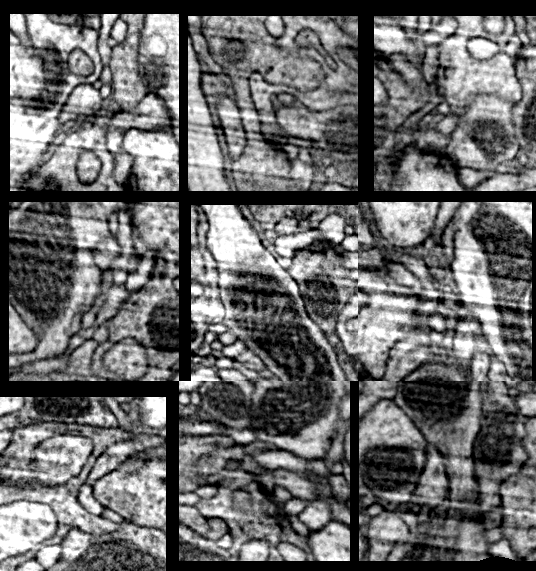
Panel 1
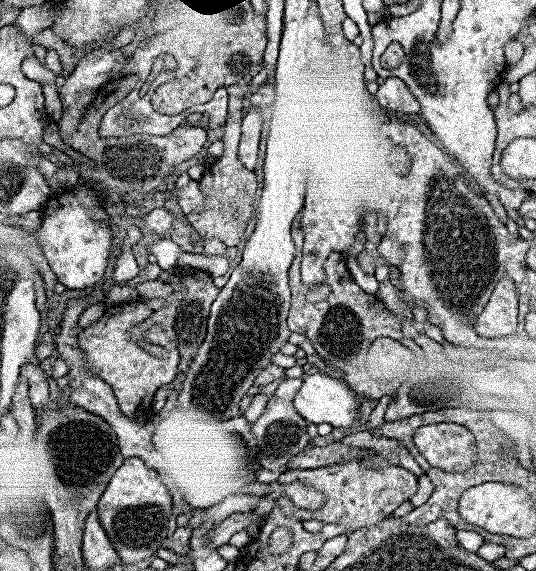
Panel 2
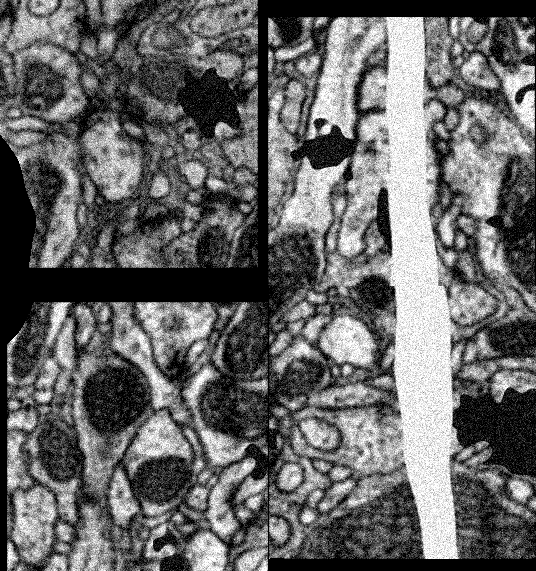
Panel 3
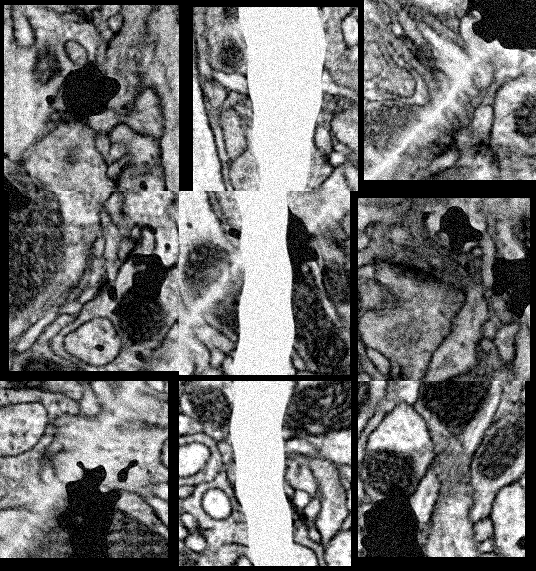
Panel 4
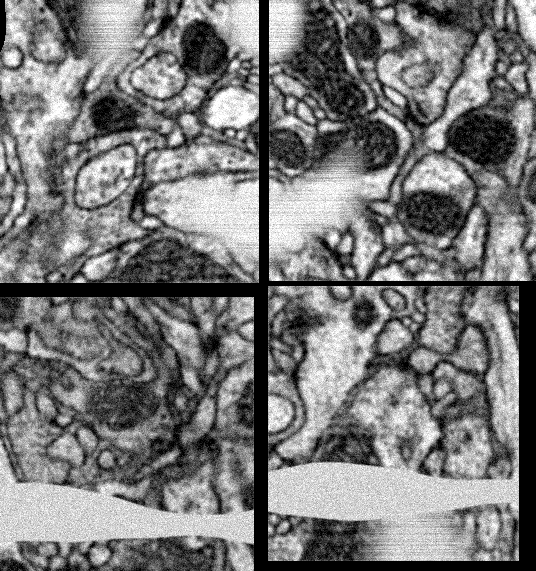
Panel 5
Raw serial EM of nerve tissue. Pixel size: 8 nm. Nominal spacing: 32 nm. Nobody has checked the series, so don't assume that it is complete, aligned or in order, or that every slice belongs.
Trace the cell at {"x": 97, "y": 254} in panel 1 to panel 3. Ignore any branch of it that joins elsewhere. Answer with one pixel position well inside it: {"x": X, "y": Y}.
{"x": 465, "y": 224}

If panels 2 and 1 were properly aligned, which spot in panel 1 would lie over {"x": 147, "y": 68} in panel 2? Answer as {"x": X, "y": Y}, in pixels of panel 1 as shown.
{"x": 324, "y": 42}

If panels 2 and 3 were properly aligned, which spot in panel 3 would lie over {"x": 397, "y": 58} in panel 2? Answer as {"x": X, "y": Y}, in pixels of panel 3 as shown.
{"x": 481, "y": 33}

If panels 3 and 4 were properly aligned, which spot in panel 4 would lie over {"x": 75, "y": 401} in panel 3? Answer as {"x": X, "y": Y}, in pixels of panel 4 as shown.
{"x": 497, "y": 398}

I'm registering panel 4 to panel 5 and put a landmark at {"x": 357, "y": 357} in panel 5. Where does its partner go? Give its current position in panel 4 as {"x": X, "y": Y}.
{"x": 37, "y": 111}

